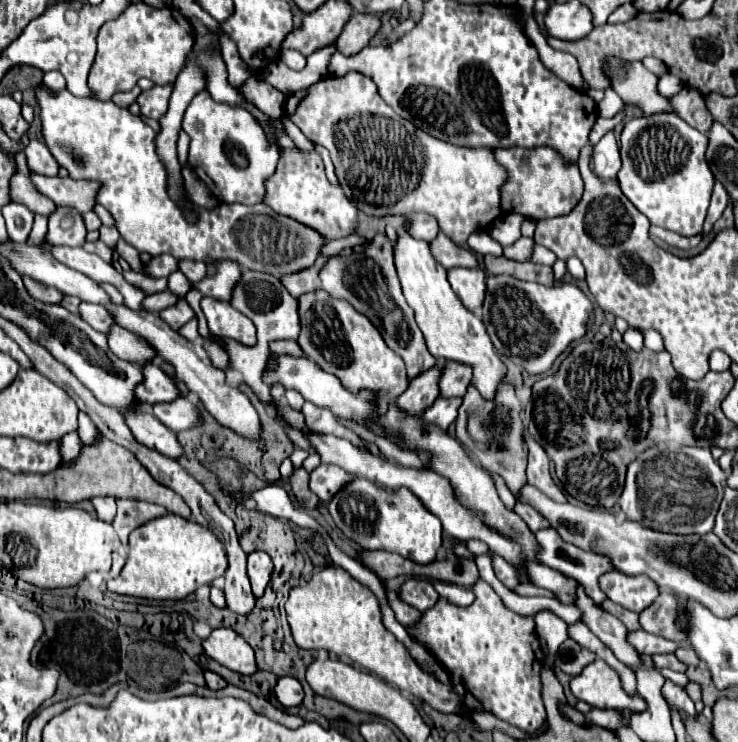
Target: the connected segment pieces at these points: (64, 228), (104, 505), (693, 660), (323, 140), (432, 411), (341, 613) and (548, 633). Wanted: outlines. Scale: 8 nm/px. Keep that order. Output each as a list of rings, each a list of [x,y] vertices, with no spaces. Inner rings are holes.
[[[56,206],[56,210],[50,214],[48,222],[48,234],[46,242],[56,246],[82,246],[86,238],[86,226],[82,220],[82,214],[76,208],[68,206]]]
[[[98,496],[92,500],[96,514],[102,522],[112,522],[116,516],[116,499],[112,496]]]
[[[680,648],[675,652],[676,657],[685,662],[687,666],[697,666],[699,659],[692,648]]]
[[[350,72],[344,78],[322,78],[320,82],[292,94],[286,100],[286,116],[312,138],[312,142],[322,144],[332,158],[338,182],[348,196],[348,200],[364,214],[372,216],[410,216],[414,212],[426,212],[438,220],[440,232],[462,246],[472,232],[488,228],[500,216],[500,182],[504,182],[504,172],[496,166],[492,150],[464,150],[448,142],[440,142],[424,130],[412,126],[408,120],[400,118],[378,94],[376,84],[360,74]]]
[[[438,398],[424,414],[424,426],[438,426],[440,430],[448,430],[448,426],[456,420],[456,410],[462,398]]]
[[[330,568],[330,574],[316,572],[310,582],[304,586],[296,586],[290,590],[290,598],[286,602],[288,624],[292,628],[292,636],[298,648],[302,650],[328,650],[338,658],[346,658],[352,664],[360,664],[360,668],[376,674],[388,684],[406,690],[420,700],[428,702],[438,712],[458,712],[460,702],[456,702],[456,694],[452,694],[452,686],[438,684],[432,676],[424,674],[418,664],[410,658],[408,650],[382,626],[380,606],[376,596],[354,580],[342,568]]]
[[[540,612],[536,616],[536,630],[538,630],[538,636],[546,640],[548,646],[548,652],[546,652],[546,658],[544,658],[544,666],[554,670],[554,657],[560,644],[568,638],[566,624],[558,616],[554,616],[550,612]]]

